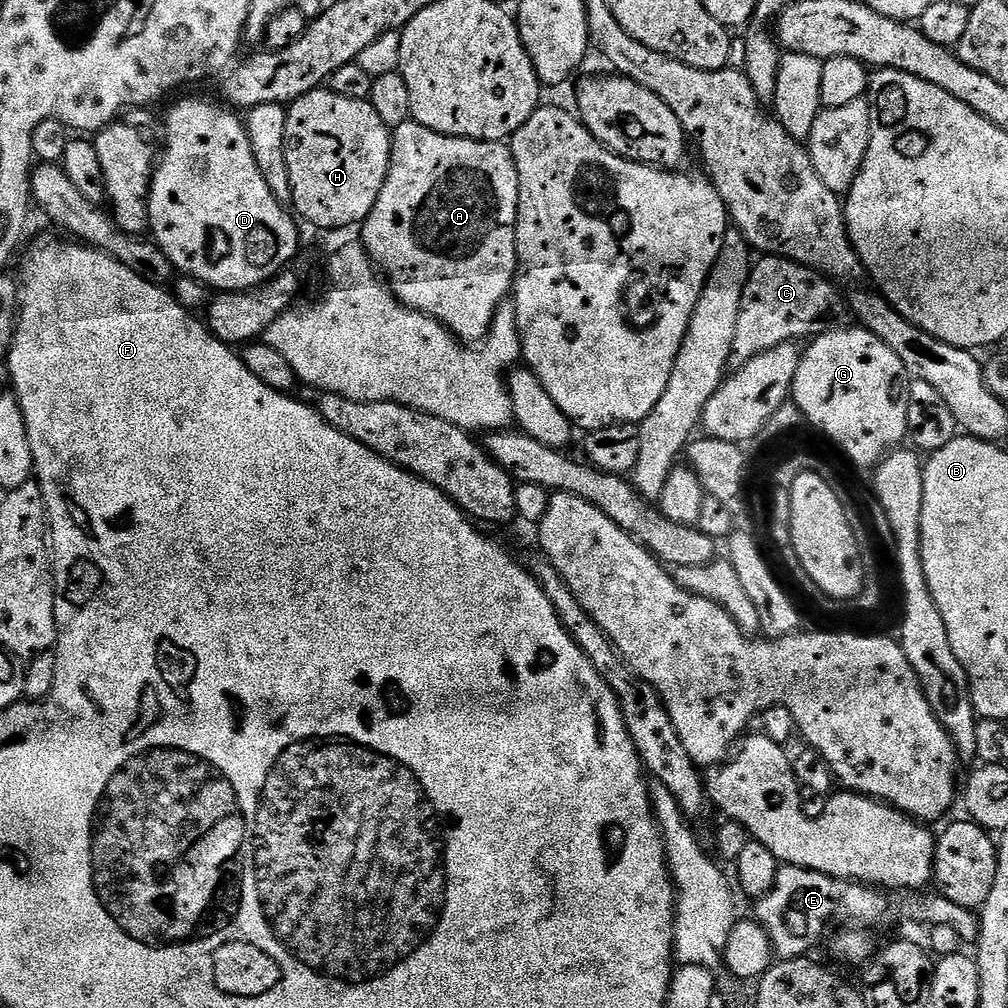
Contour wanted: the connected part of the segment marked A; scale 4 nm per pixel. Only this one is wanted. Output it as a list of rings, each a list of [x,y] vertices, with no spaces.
[[[411,118],[391,133],[390,166],[382,194],[362,225],[363,246],[396,299],[407,308],[445,324],[461,342],[483,341],[516,279],[518,170],[511,147],[498,140],[443,136]]]

